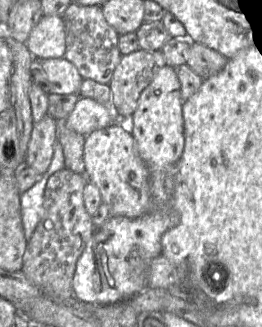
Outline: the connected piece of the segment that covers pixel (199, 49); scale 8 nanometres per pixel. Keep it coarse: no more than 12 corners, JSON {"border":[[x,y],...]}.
{"border":[[192,43],[188,66],[204,80],[224,69],[229,59]]}

